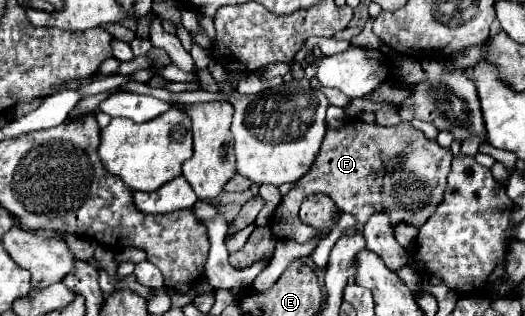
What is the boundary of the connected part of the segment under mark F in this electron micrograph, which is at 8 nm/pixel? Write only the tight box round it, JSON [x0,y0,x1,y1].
[282,120,450,228]

